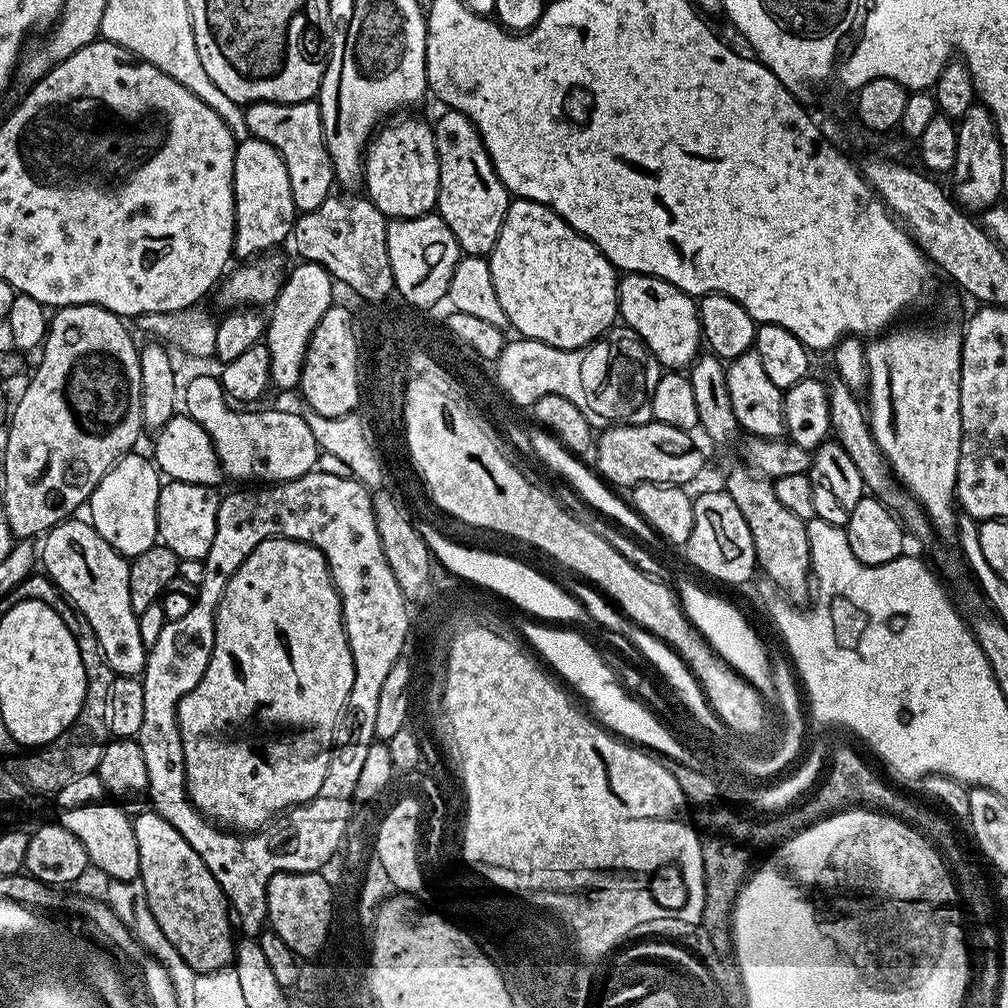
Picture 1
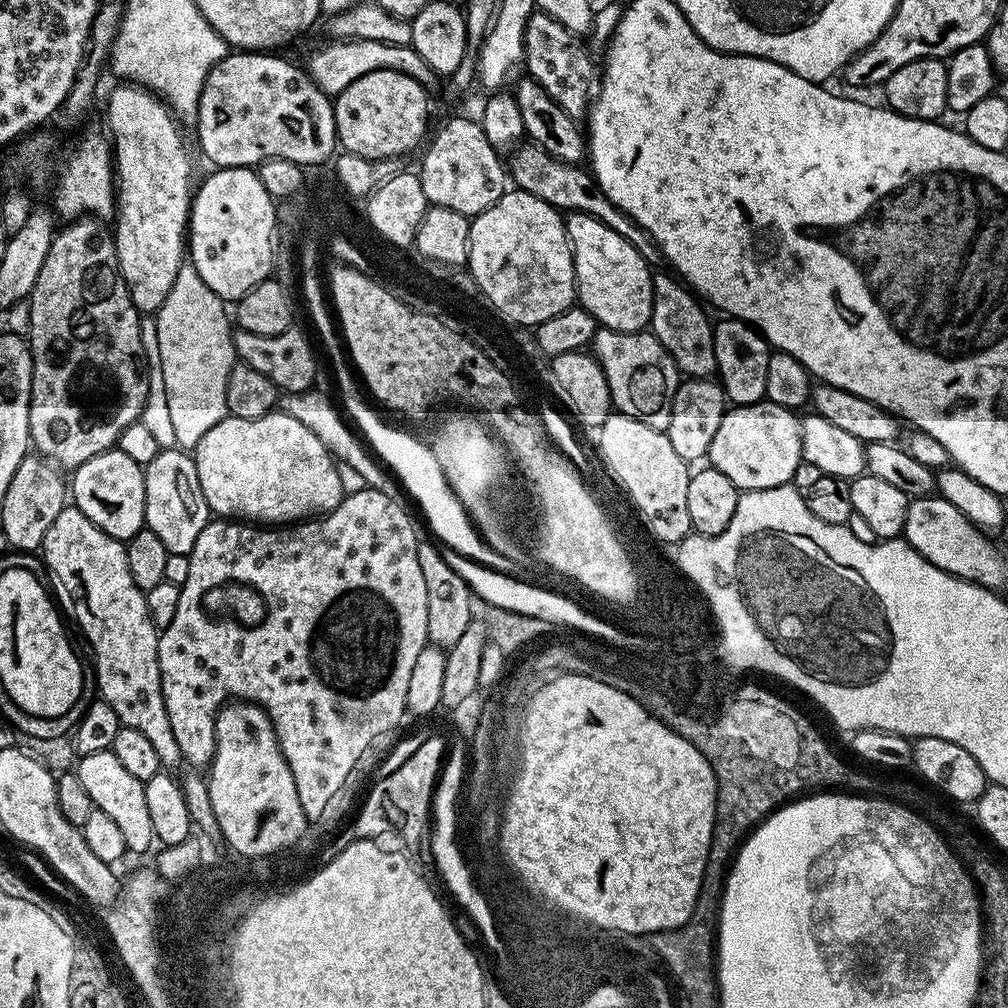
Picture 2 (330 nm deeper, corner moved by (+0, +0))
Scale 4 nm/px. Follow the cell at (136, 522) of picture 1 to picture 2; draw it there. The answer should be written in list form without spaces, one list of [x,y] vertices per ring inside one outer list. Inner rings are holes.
[[[109,450],[82,462],[82,466],[74,469],[70,476],[70,496],[74,499],[74,507],[94,526],[98,526],[114,539],[127,542],[138,534],[144,523],[144,469],[142,465],[119,450]]]

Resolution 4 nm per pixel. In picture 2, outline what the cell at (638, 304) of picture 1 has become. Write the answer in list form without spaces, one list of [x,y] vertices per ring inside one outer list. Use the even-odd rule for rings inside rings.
[[[573,212],[567,217],[568,241],[574,258],[576,294],[579,307],[584,308],[596,319],[597,325],[612,328],[615,332],[643,332],[652,323],[652,278],[648,261],[622,238],[614,234],[610,226],[602,226],[598,218],[590,218],[581,212]]]

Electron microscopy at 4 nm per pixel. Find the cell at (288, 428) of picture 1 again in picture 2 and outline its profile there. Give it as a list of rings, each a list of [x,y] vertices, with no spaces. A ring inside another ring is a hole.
[[[281,410],[270,411],[262,418],[254,418],[253,420],[238,418],[237,416],[225,416],[222,422],[218,422],[218,426],[210,426],[210,430],[206,430],[206,434],[202,434],[202,438],[196,443],[194,449],[194,459],[198,470],[198,482],[202,486],[202,494],[208,503],[209,513],[220,518],[231,518],[236,522],[259,522],[264,526],[287,526],[293,522],[303,522],[309,518],[322,516],[338,507],[345,497],[341,479],[338,478],[336,460],[332,453],[328,452],[326,446],[306,426]]]

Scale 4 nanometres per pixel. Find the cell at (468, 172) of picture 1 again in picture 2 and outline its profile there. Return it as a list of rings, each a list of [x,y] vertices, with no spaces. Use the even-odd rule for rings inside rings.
[[[456,116],[446,121],[434,136],[435,132],[431,137],[432,145],[430,140],[423,149],[424,161],[418,167],[422,190],[429,205],[458,210],[458,214],[469,218],[494,206],[506,191],[506,164],[500,161],[501,153],[488,141],[480,123]]]

